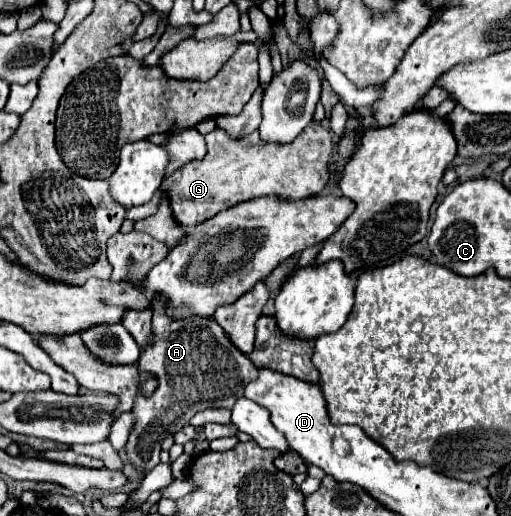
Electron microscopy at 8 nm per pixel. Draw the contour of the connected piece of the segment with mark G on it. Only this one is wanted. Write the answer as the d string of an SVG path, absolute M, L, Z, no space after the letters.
M311 122L299 134L299 138L295 138L295 142L283 146L263 144L263 140L259 140L259 132L253 132L243 140L227 140L227 132L223 132L221 128L209 132L205 140L209 150L203 162L191 162L175 170L171 176L163 180L153 200L137 208L129 208L125 218L131 222L139 222L155 214L159 200L165 194L173 210L175 222L183 226L195 226L221 212L221 208L235 206L251 198L259 196L277 196L279 200L307 198L311 194L321 192L329 180L327 164L333 152L331 132L317 122Z

